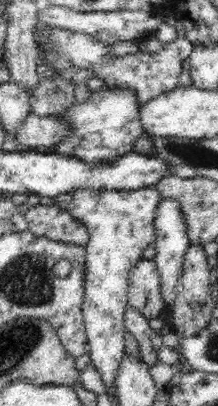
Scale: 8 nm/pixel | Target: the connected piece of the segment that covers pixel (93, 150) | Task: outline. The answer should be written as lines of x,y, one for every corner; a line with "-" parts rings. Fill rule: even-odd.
133,88
109,89
91,92
84,103
75,101
67,111
53,115
73,126
73,135
65,137
57,145
45,149
53,153
77,157
85,162
97,164
133,152
133,146
144,129
140,122
139,102

